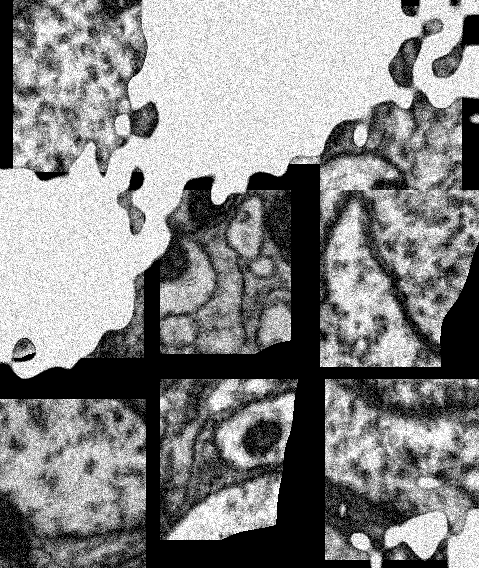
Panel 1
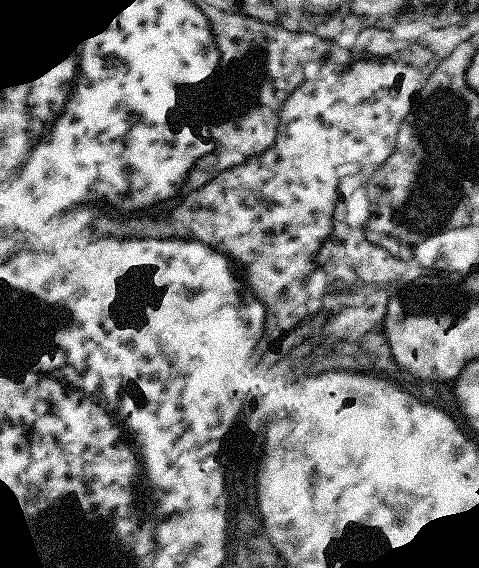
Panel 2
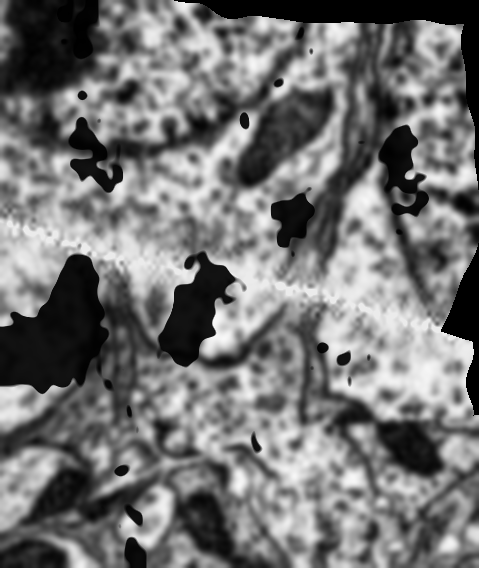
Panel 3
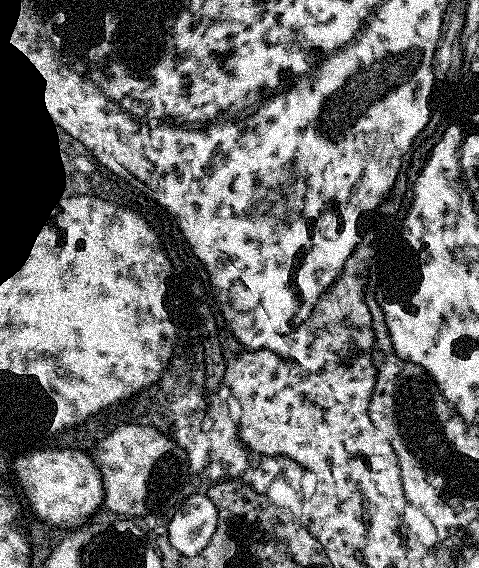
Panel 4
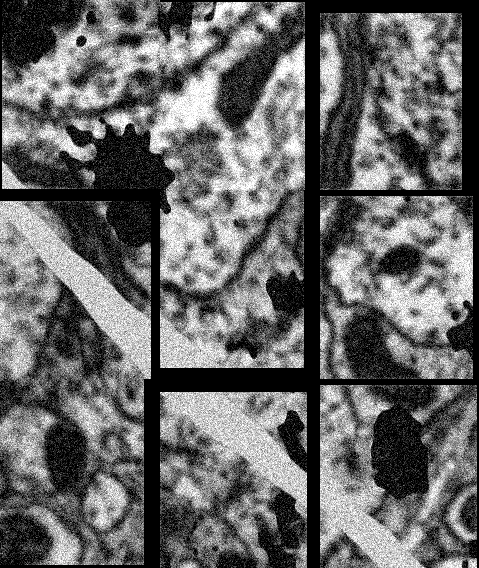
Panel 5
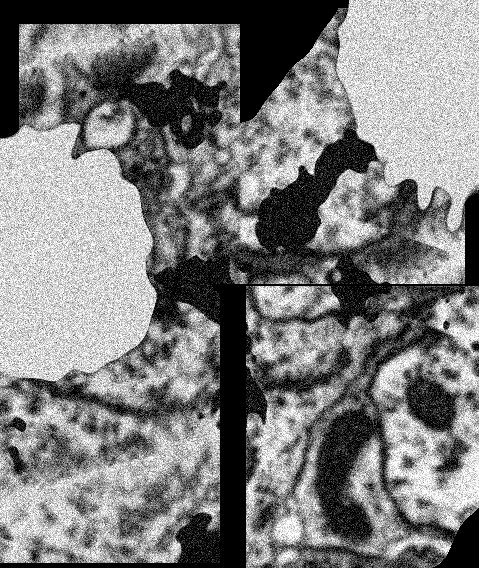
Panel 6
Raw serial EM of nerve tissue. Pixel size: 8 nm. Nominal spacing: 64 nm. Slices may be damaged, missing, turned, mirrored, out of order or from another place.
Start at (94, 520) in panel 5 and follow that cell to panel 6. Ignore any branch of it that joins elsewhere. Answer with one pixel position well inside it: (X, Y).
(110, 127)

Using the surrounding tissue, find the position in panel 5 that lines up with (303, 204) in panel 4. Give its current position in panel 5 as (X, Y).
(214, 171)

